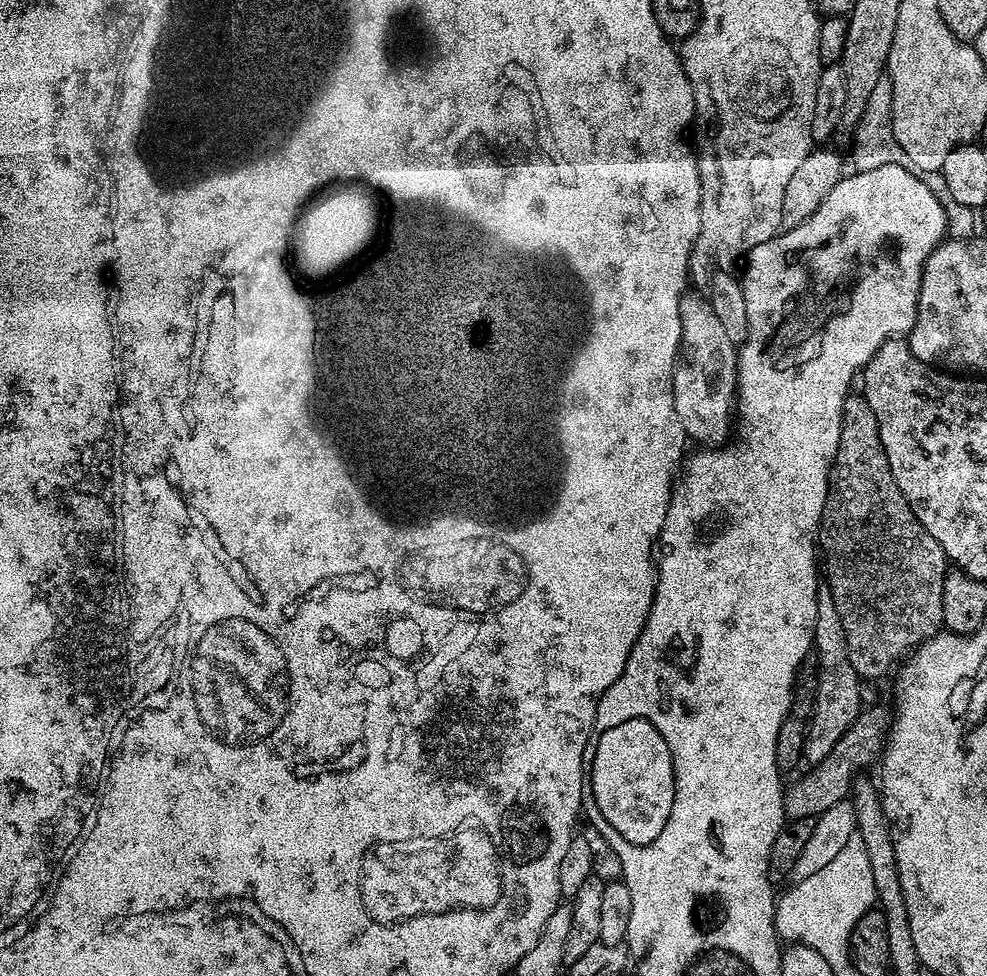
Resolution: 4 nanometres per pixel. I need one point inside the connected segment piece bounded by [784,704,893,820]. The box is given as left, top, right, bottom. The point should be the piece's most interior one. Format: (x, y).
(826, 784)

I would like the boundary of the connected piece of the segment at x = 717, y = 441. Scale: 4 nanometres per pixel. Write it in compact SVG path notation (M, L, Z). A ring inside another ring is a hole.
M685 295L680 302L682 345L676 371L672 374L674 406L684 427L685 437L697 440L700 446L720 446L728 431L734 428L736 398L736 357L738 346L722 327L722 318L714 314L703 295Z

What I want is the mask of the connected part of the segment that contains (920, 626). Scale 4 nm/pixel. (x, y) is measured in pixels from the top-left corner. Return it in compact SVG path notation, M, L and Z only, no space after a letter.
M849 394L842 406L842 430L838 438L838 454L828 479L828 497L818 533L818 552L822 557L823 579L834 598L838 618L842 618L842 630L846 630L850 666L854 666L861 681L882 679L944 628L942 592L950 561L942 546L934 542L930 530L926 530L910 510L906 494L898 490L898 482L894 482L894 474L882 446L878 418L874 418L874 410L870 410L870 402L866 402L863 394Z

